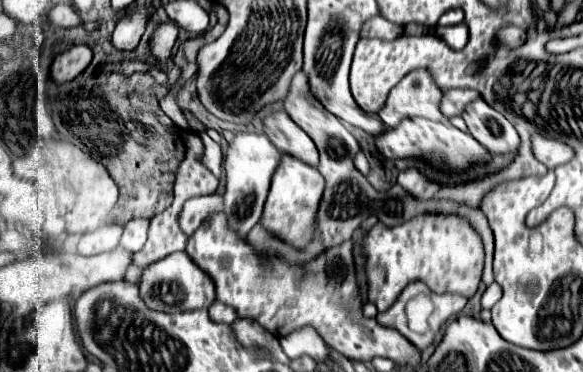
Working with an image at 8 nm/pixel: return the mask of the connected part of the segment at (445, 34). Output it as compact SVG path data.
M459 23L459 25L451 25L451 27L435 27L435 33L453 49L453 51L461 51L467 41L469 41L469 33L467 33L467 25Z

